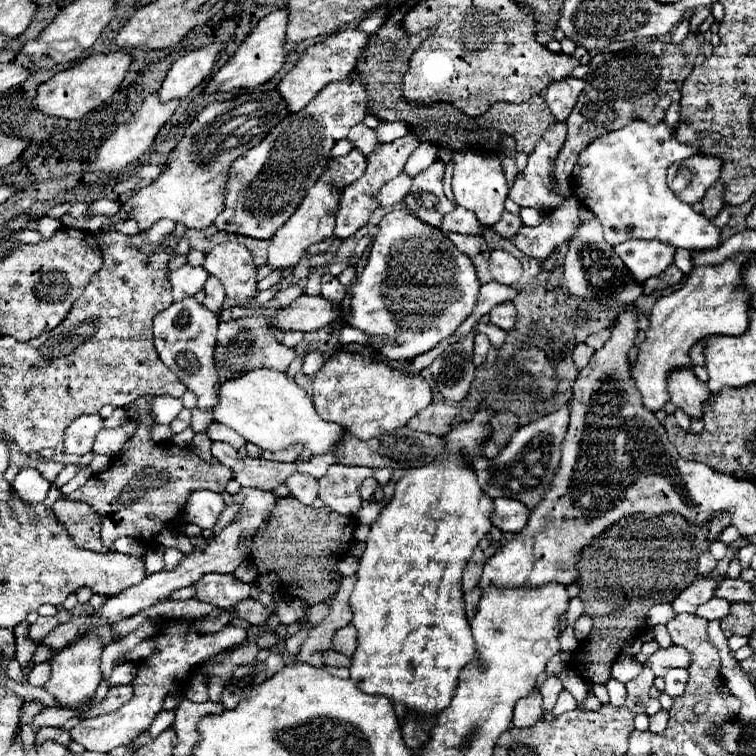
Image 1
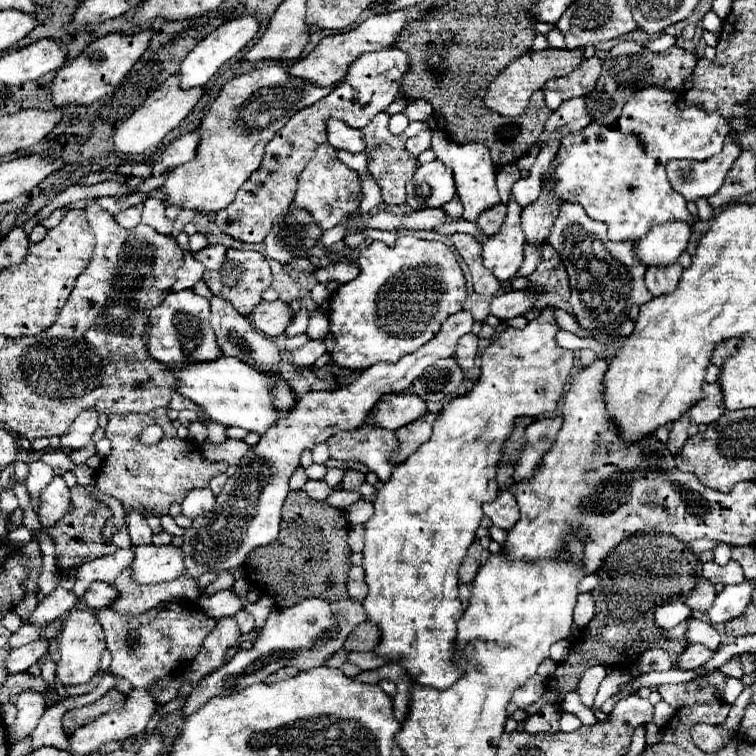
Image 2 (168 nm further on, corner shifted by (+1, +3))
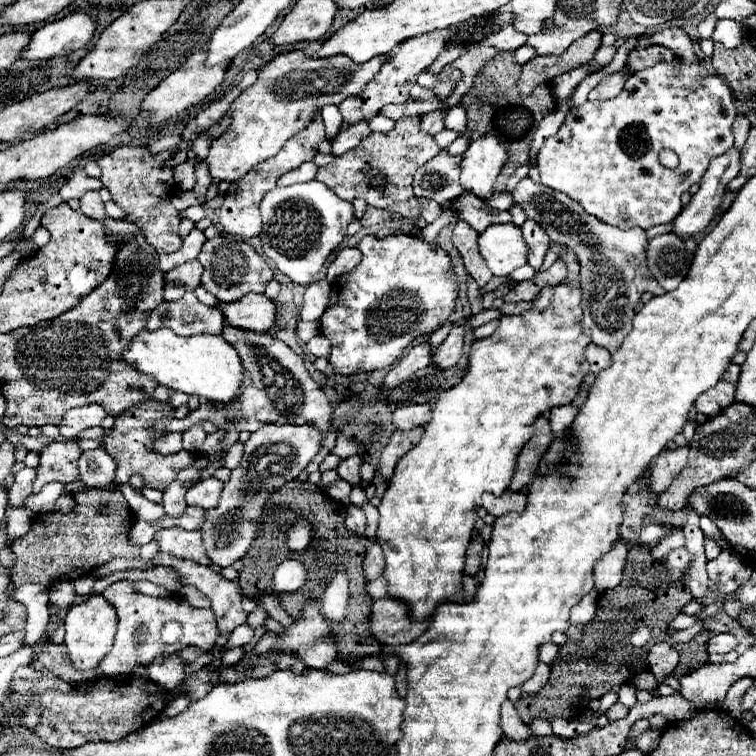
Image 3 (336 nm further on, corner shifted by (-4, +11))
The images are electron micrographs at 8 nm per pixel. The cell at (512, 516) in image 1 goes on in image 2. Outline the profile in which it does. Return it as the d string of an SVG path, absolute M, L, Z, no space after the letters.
M502 491L496 501L492 503L484 503L482 511L486 517L492 519L492 523L504 531L510 531L514 527L514 523L518 521L520 513L518 513L518 505L516 499L510 491Z

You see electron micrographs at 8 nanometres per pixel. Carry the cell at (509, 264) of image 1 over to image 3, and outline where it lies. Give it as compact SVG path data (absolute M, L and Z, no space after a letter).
M507 223L507 225L489 225L487 231L479 235L479 251L487 261L487 267L493 275L509 275L513 269L527 263L527 243L523 241L521 227Z

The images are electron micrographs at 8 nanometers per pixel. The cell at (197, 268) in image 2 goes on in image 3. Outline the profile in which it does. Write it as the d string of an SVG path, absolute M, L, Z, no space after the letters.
M193 259L187 261L185 265L179 265L171 271L165 273L165 299L179 299L183 297L183 293L187 291L195 291L195 287L201 283L201 273L203 273L203 265Z

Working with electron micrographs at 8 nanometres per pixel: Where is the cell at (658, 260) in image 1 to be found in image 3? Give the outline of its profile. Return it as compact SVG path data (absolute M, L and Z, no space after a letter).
M729 149L715 157L701 179L701 189L683 207L673 221L673 233L679 237L691 237L703 231L715 217L727 183L739 175L739 151Z

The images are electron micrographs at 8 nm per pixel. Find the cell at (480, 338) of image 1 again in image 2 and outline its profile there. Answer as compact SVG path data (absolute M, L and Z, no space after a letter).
M468 333L466 337L460 337L460 341L456 345L456 351L454 351L454 357L456 357L456 361L462 369L470 369L474 365L476 353L478 353L478 337L474 333Z

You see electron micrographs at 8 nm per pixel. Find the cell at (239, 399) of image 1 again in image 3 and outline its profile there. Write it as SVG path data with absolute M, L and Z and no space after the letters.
M171 329L141 331L137 337L133 337L129 349L123 353L123 359L135 365L141 373L153 375L159 385L197 395L205 401L231 403L241 395L241 387L245 383L243 363L221 335L179 337Z

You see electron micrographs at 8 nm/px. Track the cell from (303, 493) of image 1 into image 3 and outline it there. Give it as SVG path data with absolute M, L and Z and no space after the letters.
M337 479L333 481L331 485L325 487L325 493L335 499L335 501L341 501L341 503L349 503L349 493L351 493L351 485L343 479Z

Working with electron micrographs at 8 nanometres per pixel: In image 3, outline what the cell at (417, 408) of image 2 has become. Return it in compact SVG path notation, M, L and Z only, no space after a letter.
M429 403L421 405L397 405L393 415L393 425L397 429L413 429L417 425L427 425L431 419Z

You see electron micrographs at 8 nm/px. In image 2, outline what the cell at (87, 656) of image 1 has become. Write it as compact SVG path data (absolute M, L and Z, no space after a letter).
M74 609L64 619L62 635L60 635L60 663L56 667L56 677L62 685L80 685L88 683L96 673L100 665L100 657L106 651L104 631L98 621L98 617L88 609Z

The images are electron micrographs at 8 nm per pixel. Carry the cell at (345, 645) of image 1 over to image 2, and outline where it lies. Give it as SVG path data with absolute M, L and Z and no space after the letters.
M364 621L354 629L354 633L350 633L344 647L350 651L374 651L378 641L380 641L378 625L372 621Z

